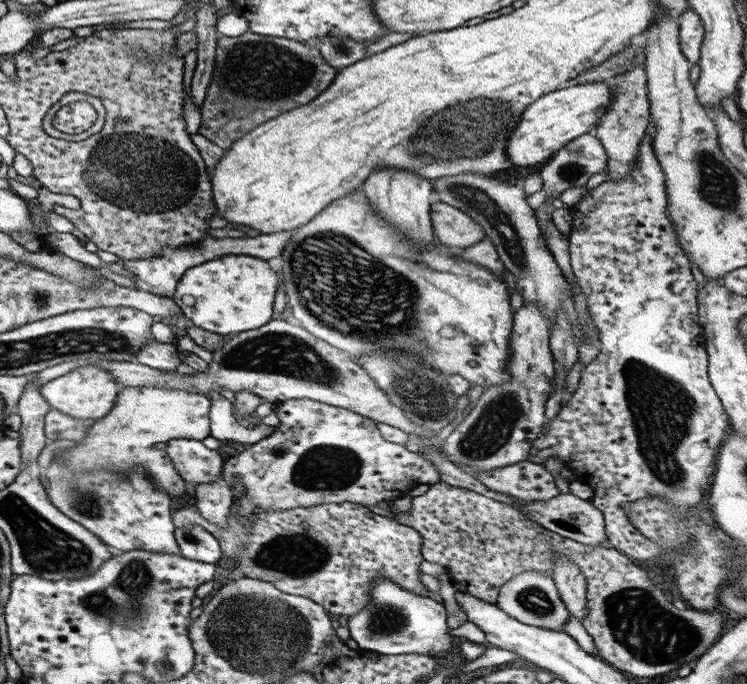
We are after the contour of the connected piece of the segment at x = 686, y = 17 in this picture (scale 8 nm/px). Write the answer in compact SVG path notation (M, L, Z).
M690 8L677 16L680 51L689 67L698 64L704 30L699 17Z

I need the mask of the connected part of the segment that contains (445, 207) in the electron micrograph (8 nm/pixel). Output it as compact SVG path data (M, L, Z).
M439 200L433 201L429 216L435 242L441 247L464 249L485 238L485 232L467 214Z

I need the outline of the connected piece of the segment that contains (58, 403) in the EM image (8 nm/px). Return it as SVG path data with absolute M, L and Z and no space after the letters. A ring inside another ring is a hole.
M89 364L57 376L42 384L38 389L50 409L58 410L61 414L82 422L85 419L96 421L106 416L109 409L113 407L116 394L120 388L119 384L114 382L106 370Z

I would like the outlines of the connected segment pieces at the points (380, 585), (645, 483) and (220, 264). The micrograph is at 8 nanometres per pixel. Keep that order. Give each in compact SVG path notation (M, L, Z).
M377 577L370 586L370 601L347 621L348 638L357 643L359 649L383 655L422 654L442 656L451 650L455 637L449 632L446 610L443 604L401 588L392 580Z
M650 120L644 134L644 137L639 143L639 150L634 160L632 169L623 177L617 180L607 180L603 184L599 184L596 188L586 190L584 195L580 198L580 202L569 208L571 219L571 230L568 234L568 251L570 254L570 269L574 274L576 283L579 285L580 292L583 294L588 308L588 315L593 319L594 325L599 329L599 353L590 361L583 371L580 372L580 379L578 381L577 389L575 389L568 402L559 409L559 412L552 420L544 422L539 431L538 439L535 439L529 453L527 453L526 460L534 462L543 467L543 463L549 457L555 457L562 460L565 467L571 470L575 480L587 484L592 488L593 496L589 499L590 503L601 511L602 519L604 520L604 531L606 535L606 545L632 561L642 560L657 560L665 554L673 553L669 548L661 548L655 542L649 542L648 538L643 536L630 523L624 508L623 503L636 502L646 496L658 496L658 498L665 498L671 507L674 507L672 512L676 516L684 516L698 502L700 497L707 495L708 489L712 479L712 474L715 471L715 462L717 447L721 445L721 439L731 431L728 417L721 407L720 400L717 398L714 388L709 382L707 374L707 353L702 342L702 328L698 322L697 314L697 291L698 286L691 276L689 271L690 263L688 257L677 244L676 234L673 225L669 221L667 215L666 198L664 178L661 172L661 167L656 162L653 156L652 148L650 148L650 138L652 135L652 124Z
M223 256L183 273L170 296L190 324L218 335L253 330L267 324L273 314L277 276L257 258Z

